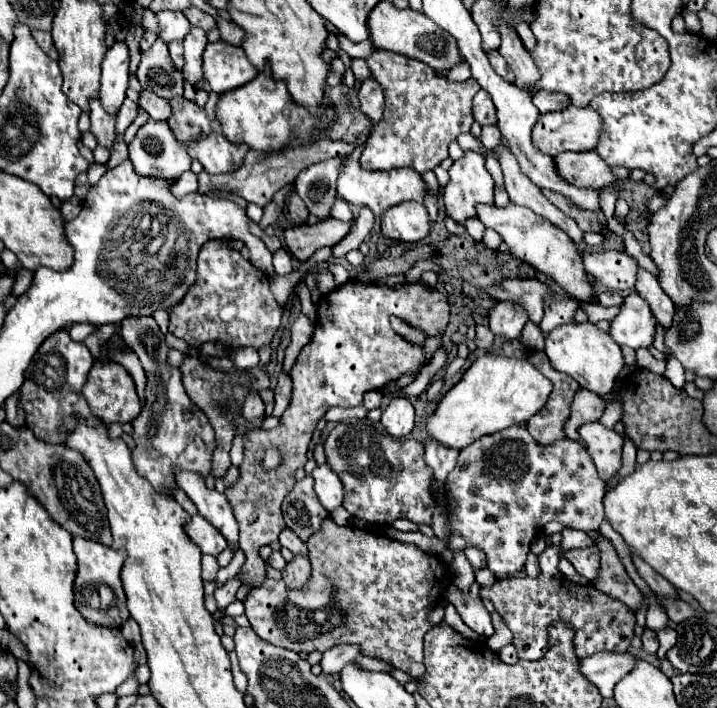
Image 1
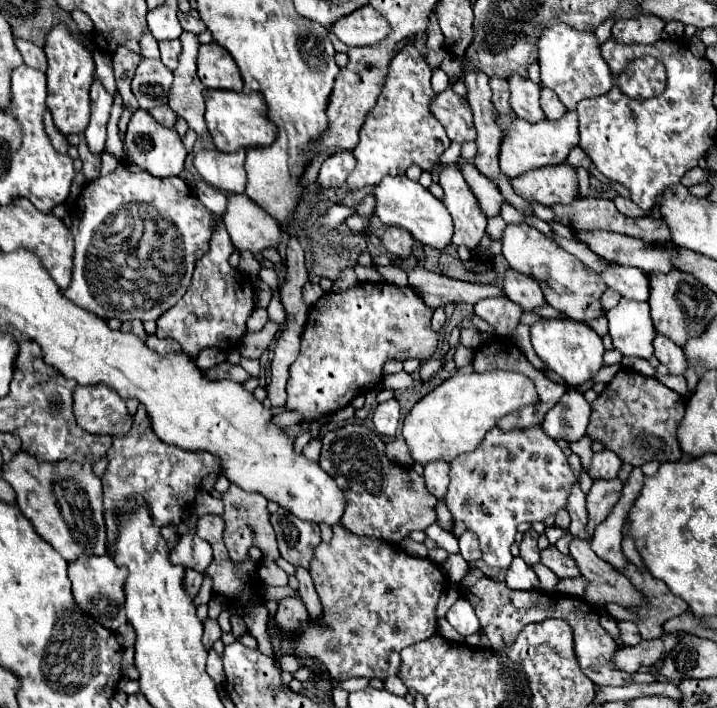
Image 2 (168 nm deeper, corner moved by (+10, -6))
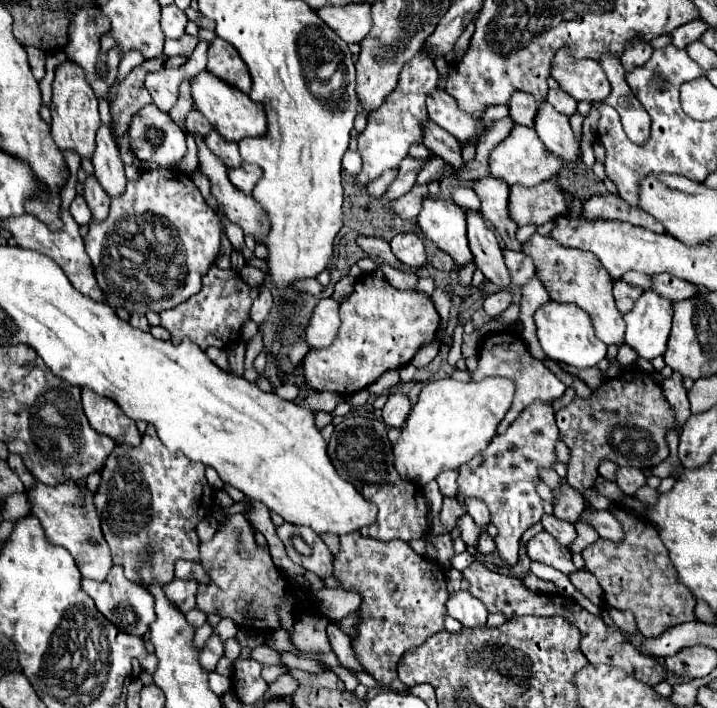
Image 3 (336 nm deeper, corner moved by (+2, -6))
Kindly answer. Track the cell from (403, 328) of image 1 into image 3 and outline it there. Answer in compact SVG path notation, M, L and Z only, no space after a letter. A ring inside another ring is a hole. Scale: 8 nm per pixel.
M391 369L391 371L387 371L387 373L383 373L373 385L369 385L367 389L373 393L373 395L381 395L381 393L385 393L389 387L393 387L393 385L397 385L399 383L399 371L397 369Z

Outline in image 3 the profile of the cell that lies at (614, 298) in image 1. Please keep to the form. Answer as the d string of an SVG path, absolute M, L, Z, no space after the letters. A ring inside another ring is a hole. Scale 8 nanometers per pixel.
M623 281L613 283L613 295L617 301L617 309L621 313L629 311L629 307L633 307L633 303L641 297L641 293L643 293L643 287L633 287L633 285L627 285Z

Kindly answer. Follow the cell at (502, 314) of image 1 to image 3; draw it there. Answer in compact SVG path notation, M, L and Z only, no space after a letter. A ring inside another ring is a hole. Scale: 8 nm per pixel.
M497 291L497 293L489 295L489 297L485 297L483 309L485 309L485 313L487 313L491 319L495 319L495 317L499 317L509 305L511 305L511 295L509 295L509 291Z

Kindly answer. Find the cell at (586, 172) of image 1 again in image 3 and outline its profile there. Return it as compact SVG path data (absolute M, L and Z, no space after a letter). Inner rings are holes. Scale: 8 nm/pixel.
M549 179L535 187L513 185L509 191L509 213L519 227L527 223L543 225L567 211L567 197L557 179Z

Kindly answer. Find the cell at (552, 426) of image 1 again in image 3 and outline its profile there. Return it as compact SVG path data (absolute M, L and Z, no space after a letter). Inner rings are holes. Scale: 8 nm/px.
M503 331L503 333L495 333L495 335L489 335L483 339L483 345L481 345L481 351L479 351L479 365L477 369L471 373L471 379L473 381L481 381L483 377L507 377L507 379L513 379L515 385L517 385L517 395L515 395L515 403L513 407L507 411L503 423L499 423L499 429L497 433L503 433L517 417L519 413L529 407L531 403L535 401L541 401L541 403L553 403L555 399L559 399L563 393L565 393L565 383L549 369L543 365L543 361L535 359L529 355L527 351L527 345L521 341L521 337L517 333L509 333L509 331Z

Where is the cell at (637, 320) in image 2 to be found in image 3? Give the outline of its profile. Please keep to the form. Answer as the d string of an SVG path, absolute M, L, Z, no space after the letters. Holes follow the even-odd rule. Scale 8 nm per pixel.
M645 291L629 313L623 315L627 323L625 343L643 359L655 359L665 353L669 337L671 301L661 299L657 293Z

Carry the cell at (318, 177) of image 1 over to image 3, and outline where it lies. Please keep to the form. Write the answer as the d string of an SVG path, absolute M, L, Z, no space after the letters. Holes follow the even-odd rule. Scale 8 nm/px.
M347 151L347 153L343 155L341 167L343 167L345 173L349 173L349 175L355 177L355 175L361 171L361 157L359 157L359 153L355 153L355 151Z

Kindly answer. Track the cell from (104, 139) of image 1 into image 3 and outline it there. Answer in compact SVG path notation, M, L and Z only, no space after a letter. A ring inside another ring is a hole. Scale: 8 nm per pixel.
M89 175L83 185L85 185L83 197L93 213L93 219L97 219L97 221L105 219L109 213L109 195L105 193L105 189L101 187L101 183L97 181L95 175Z

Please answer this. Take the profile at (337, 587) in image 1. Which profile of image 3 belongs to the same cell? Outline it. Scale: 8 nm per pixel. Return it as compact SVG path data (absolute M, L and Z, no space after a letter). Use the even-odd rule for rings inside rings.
M353 531L341 535L341 549L333 559L333 577L345 591L361 595L357 637L351 639L359 665L379 683L401 691L403 683L397 679L401 655L443 631L445 603L449 599L443 567L417 555L405 541L377 541Z

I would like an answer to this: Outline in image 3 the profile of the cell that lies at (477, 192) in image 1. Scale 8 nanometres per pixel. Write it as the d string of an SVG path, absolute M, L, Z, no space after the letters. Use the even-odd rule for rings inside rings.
M465 209L467 215L467 237L469 237L469 247L475 257L477 267L483 271L483 275L499 285L507 287L509 285L509 273L503 263L503 251L495 239L495 231L485 225L485 219L481 217L479 211Z

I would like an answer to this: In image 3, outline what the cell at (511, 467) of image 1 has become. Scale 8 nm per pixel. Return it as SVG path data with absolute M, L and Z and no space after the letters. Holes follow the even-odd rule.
M533 403L527 407L505 433L495 435L487 449L477 453L471 461L459 467L457 493L467 499L475 497L485 501L491 513L491 525L497 527L495 545L497 555L507 563L515 565L519 555L519 539L521 535L543 517L543 499L537 493L537 483L541 481L539 469L553 469L557 465L555 443L559 441L559 431L555 425L555 413L545 403Z

